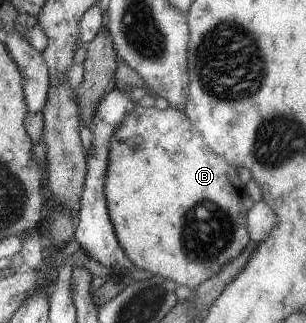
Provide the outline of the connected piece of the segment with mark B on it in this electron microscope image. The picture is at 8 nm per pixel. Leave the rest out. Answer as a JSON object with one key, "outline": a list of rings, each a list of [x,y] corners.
{"outline":[[[137,103],[133,111],[128,113],[125,119],[114,129],[113,135],[110,137],[108,160],[109,165],[106,169],[104,185],[108,214],[119,245],[124,249],[127,257],[135,267],[151,271],[153,275],[174,281],[178,286],[187,285],[187,287],[194,289],[200,283],[219,273],[224,265],[237,258],[250,244],[250,237],[246,228],[246,213],[252,208],[254,202],[241,186],[236,168],[203,145],[202,135],[194,130],[190,119],[178,109],[169,106],[160,110],[155,106],[142,107]]]}

